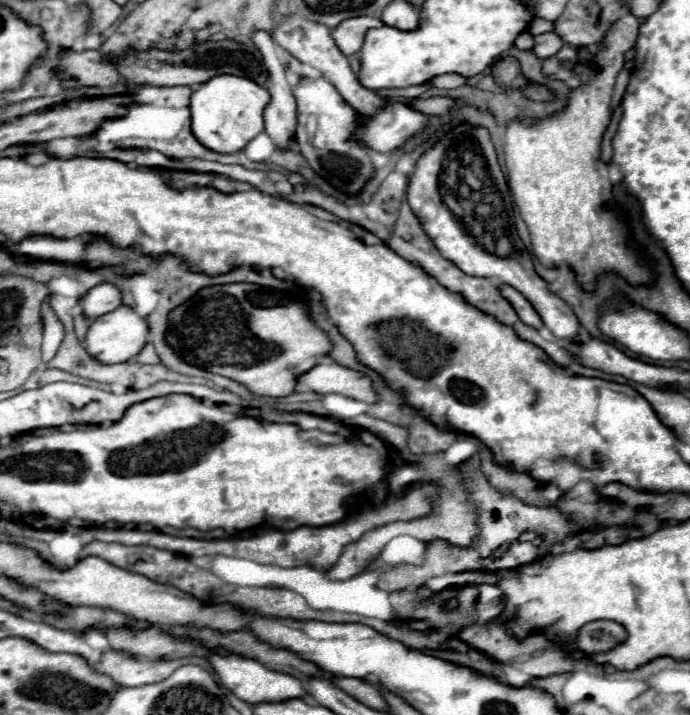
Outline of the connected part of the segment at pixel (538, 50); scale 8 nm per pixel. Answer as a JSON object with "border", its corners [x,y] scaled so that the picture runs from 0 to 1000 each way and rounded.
{"border":[[[784,46],[775,52],[775,66],[772,74],[784,83],[793,83],[799,77],[807,77],[810,69],[816,66],[816,55],[810,55],[810,49],[804,46]]]}

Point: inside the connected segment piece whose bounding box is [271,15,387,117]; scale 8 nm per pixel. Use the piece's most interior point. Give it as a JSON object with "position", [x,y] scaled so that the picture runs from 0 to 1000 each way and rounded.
{"position":[449,59]}

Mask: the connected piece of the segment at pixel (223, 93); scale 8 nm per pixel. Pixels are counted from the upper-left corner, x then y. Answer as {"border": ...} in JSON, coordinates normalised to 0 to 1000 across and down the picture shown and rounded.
{"border":[[[317,105],[303,110],[277,133],[277,183],[288,200],[314,214],[341,214],[358,206],[381,183],[381,150],[393,141],[393,133],[384,122],[372,119],[358,108]]]}

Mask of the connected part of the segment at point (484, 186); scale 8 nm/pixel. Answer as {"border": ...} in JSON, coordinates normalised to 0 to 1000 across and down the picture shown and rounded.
{"border":[[[677,175],[657,178],[628,208],[616,211],[616,217],[607,222],[601,242],[593,256],[593,290],[604,301],[604,306],[613,312],[613,323],[625,329],[625,337],[630,345],[636,345],[636,354],[645,362],[654,362],[668,379],[677,379],[677,385],[700,385],[700,387],[720,387],[729,396],[746,401],[781,438],[787,446],[787,455],[810,474],[822,480],[839,477],[839,449],[828,429],[796,407],[793,396],[775,382],[772,365],[767,359],[767,351],[761,348],[758,337],[749,329],[746,320],[746,303],[743,303],[743,287],[735,264],[732,245],[720,228],[720,217],[714,208],[714,200],[709,194],[709,186],[703,180],[688,180]]]}

